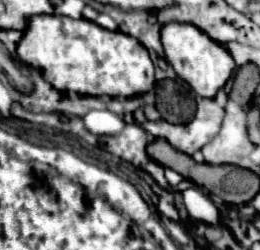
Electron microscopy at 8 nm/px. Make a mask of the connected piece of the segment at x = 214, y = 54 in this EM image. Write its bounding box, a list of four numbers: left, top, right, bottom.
[162,22,236,98]

